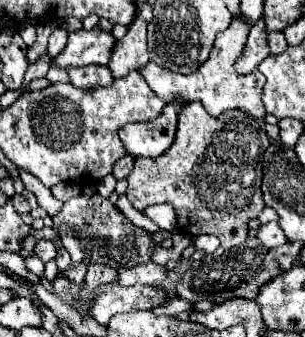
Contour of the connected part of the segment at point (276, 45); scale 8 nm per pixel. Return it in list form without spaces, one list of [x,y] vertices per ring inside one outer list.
[[[283,32],[269,34],[269,48],[271,48],[271,52],[273,52],[273,54],[281,54],[281,52],[287,48],[287,42],[285,42]]]

